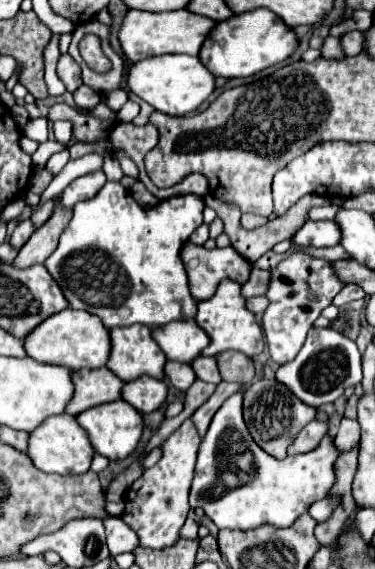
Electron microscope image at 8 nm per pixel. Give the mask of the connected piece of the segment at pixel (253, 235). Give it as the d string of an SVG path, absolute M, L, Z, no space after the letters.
M210 194L204 196L204 202L206 202L206 206L210 206L210 208L216 210L218 218L222 218L222 222L224 222L224 232L228 234L230 244L236 248L236 252L240 252L250 264L254 264L264 252L272 250L274 244L278 244L278 242L282 242L282 240L292 240L294 232L306 222L306 212L308 212L310 208L314 208L314 206L324 206L324 204L328 204L328 198L316 196L316 194L308 194L308 196L304 196L298 204L294 204L284 216L274 218L274 220L268 220L264 226L254 228L254 230L244 230L244 228L240 226L241 212L236 208L236 204L224 204L222 200L216 200L216 198L212 198Z

